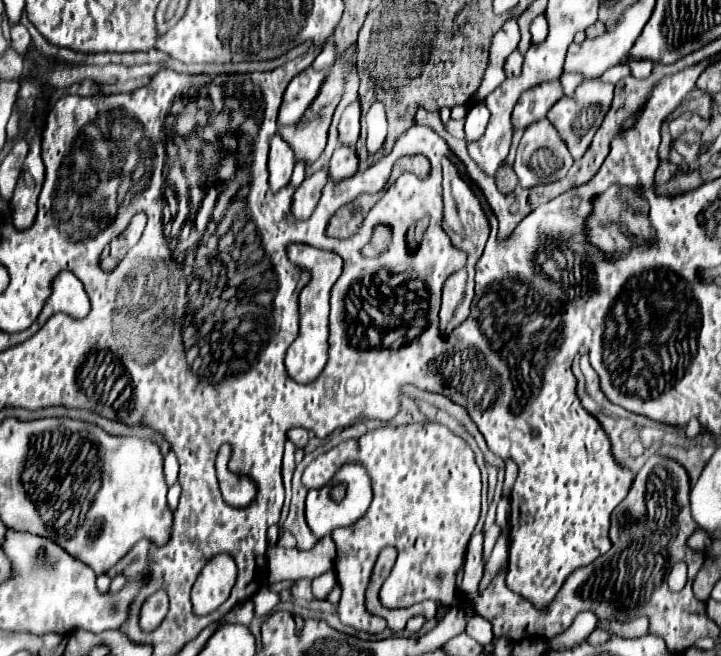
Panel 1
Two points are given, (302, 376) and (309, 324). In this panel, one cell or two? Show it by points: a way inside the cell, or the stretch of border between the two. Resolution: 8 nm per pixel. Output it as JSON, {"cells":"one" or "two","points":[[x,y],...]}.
{"cells":"one","points":[[303,375]]}

